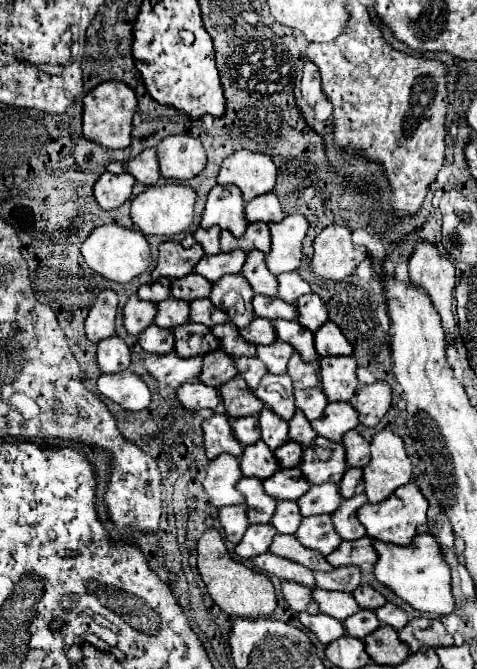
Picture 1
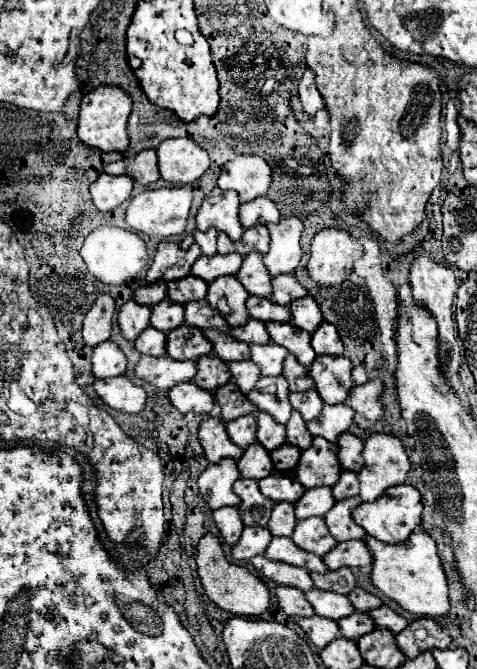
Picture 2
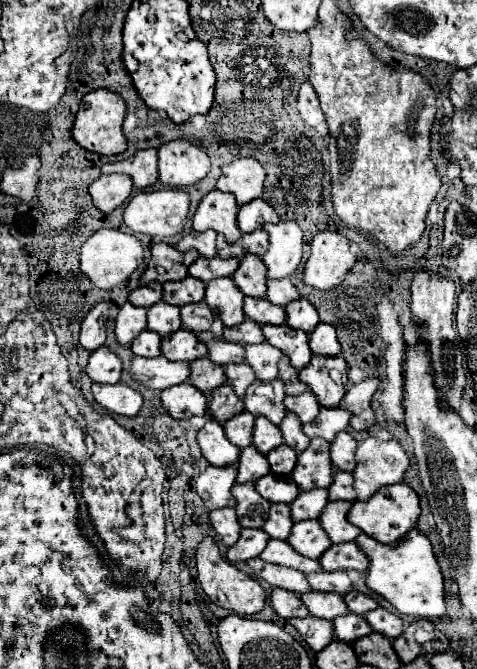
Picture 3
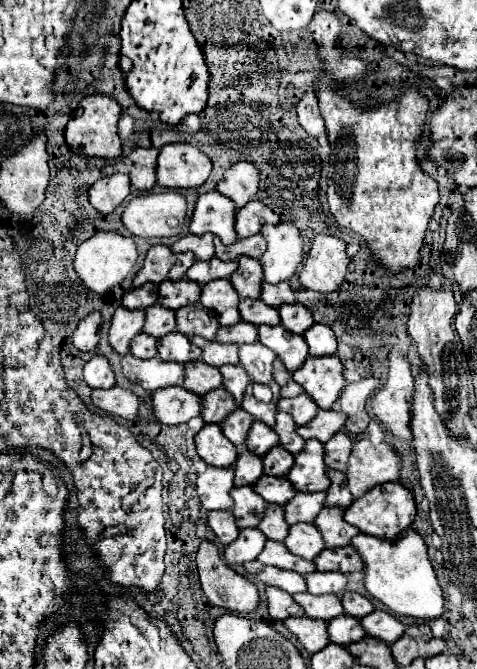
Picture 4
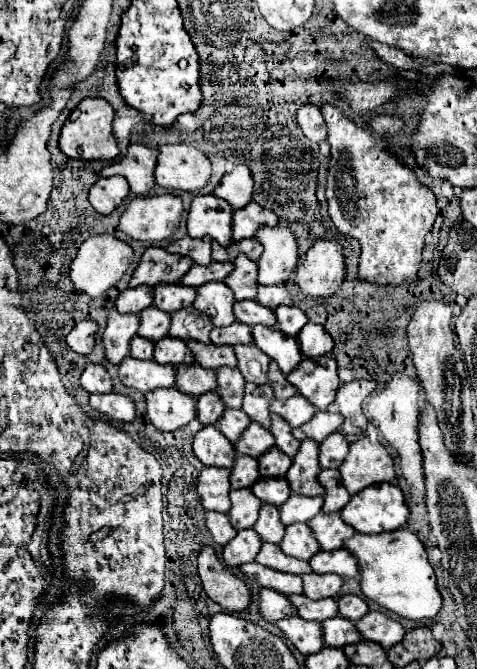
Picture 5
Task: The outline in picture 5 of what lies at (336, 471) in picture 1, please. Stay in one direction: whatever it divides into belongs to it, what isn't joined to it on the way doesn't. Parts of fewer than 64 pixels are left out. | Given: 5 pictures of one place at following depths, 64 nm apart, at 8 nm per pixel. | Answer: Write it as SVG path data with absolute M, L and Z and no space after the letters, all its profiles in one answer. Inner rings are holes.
M302 440L302 446L298 454L292 460L290 466L290 488L294 494L304 496L324 496L324 486L316 480L320 474L320 460L318 460L318 442L314 440Z

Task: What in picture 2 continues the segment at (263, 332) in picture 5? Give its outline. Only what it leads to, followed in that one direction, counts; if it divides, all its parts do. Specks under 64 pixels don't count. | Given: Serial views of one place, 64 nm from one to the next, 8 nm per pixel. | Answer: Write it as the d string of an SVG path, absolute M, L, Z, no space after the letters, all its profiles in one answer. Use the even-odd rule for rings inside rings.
M268 322L266 328L268 328L272 342L288 348L298 358L300 364L310 366L312 360L316 360L316 352L310 346L310 334L304 332L302 328L296 328L292 322L288 322L288 324Z

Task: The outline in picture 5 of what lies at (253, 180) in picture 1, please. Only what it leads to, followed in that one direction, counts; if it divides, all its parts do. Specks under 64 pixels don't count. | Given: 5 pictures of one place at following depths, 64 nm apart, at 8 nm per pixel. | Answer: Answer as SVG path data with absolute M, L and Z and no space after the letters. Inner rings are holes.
M238 164L232 172L224 174L220 184L214 188L214 196L224 198L234 210L244 208L252 200L254 178L246 164Z

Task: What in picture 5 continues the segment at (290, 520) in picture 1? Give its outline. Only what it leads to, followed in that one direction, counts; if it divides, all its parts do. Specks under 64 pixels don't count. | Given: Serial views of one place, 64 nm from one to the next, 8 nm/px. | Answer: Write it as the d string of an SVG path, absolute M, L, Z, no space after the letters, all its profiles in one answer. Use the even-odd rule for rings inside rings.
M264 504L260 508L260 518L254 524L254 530L260 534L260 538L264 542L280 544L280 540L284 538L284 532L286 532L286 526L280 524L280 510L272 504Z

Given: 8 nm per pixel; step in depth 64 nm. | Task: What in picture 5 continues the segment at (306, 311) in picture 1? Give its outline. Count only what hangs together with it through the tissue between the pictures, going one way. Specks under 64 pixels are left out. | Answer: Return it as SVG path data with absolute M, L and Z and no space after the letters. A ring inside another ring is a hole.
M280 306L274 312L278 318L278 328L288 336L298 336L300 330L308 324L308 316L296 306Z

